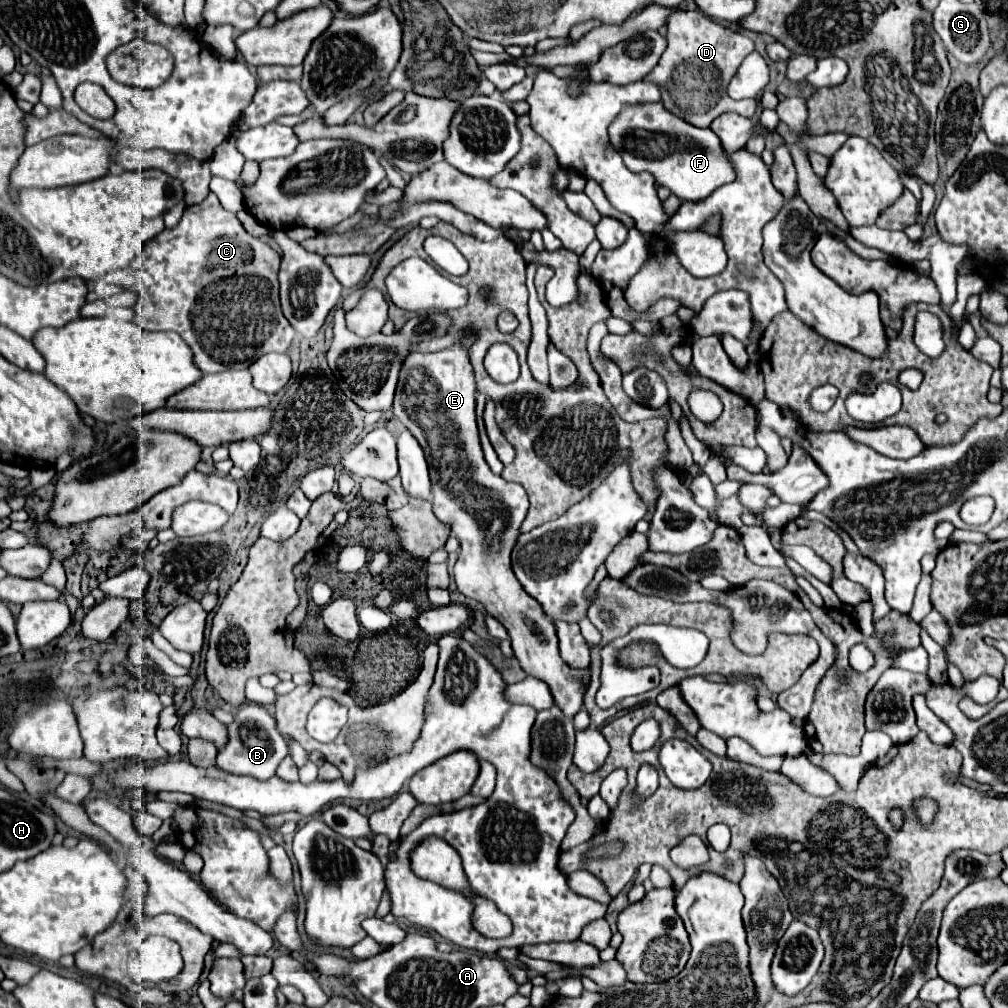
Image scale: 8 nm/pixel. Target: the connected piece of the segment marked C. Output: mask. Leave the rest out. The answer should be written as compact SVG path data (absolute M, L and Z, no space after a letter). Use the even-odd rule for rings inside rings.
M209 192L201 204L185 208L181 222L175 228L163 230L155 240L147 242L143 252L133 258L127 272L109 272L103 280L121 284L139 294L135 304L135 324L139 328L151 332L177 332L189 344L193 362L201 372L225 372L233 368L249 368L249 364L263 354L285 352L289 348L295 330L289 320L285 320L279 306L279 264L281 254L259 238L249 236L237 216L227 212L219 198ZM199 296L211 298L211 312L201 312L197 304Z

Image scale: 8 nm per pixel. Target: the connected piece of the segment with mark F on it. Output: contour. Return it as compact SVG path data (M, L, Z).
M661 102L625 108L609 126L609 136L629 170L651 172L657 184L669 188L679 200L705 200L719 186L735 180L735 168L721 148L719 136L711 128L703 130L673 116Z

